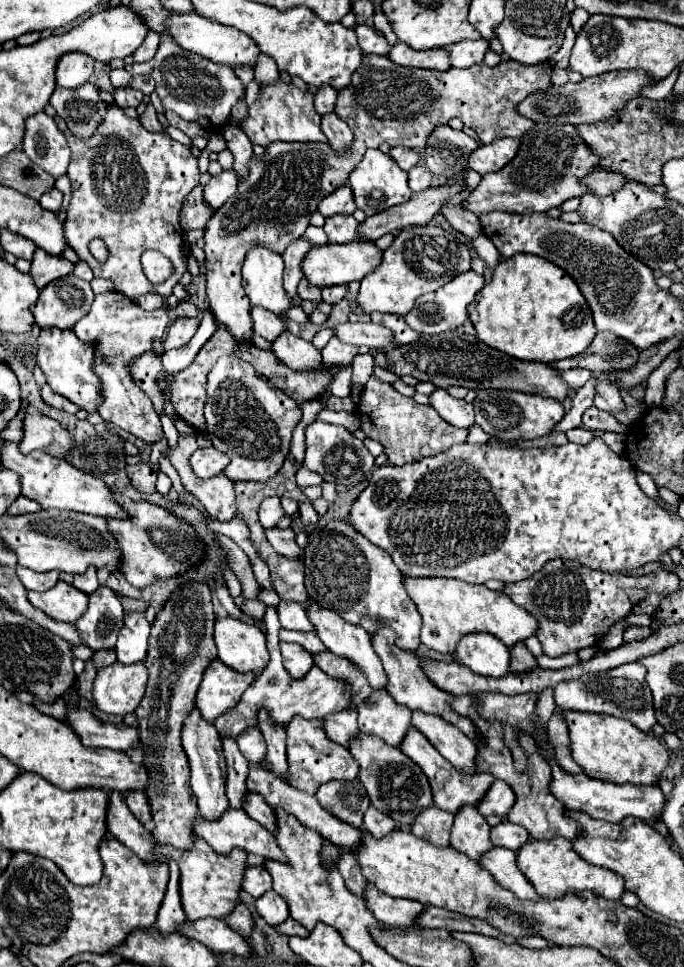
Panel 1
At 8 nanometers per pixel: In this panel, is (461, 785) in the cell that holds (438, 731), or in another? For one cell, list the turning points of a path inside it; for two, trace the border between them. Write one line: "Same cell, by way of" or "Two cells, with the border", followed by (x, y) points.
Two cells, with the border (412, 727), (422, 732), (434, 745), (434, 748), (450, 764), (457, 768), (457, 771), (467, 774), (477, 771)

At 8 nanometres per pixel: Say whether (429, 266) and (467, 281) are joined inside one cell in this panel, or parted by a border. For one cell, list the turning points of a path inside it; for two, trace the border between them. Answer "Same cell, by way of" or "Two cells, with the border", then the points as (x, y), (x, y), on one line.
Two cells, with the border (404, 317), (414, 308), (420, 296), (438, 290), (438, 288), (447, 284), (450, 280), (462, 274), (462, 272), (467, 272), (471, 269)

